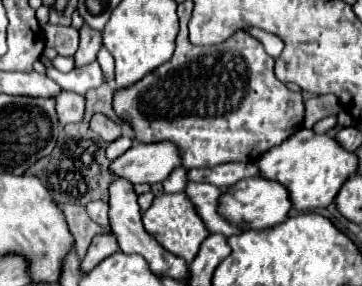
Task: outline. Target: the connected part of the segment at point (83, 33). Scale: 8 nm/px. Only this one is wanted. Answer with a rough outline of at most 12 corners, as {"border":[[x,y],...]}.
{"border":[[84,24],[76,66],[94,62],[102,48],[102,34]]}

